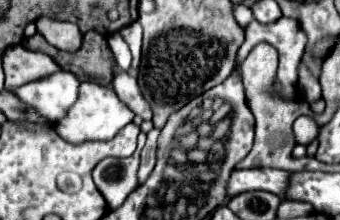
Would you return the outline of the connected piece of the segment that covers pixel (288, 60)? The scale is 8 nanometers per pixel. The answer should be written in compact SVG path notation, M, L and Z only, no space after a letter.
M278 18L278 22L260 24L258 20L246 26L246 40L238 50L238 64L246 58L246 54L260 42L268 42L278 50L278 86L281 86L281 96L286 100L298 100L298 62L304 54L306 34L302 34L302 26L292 18Z

